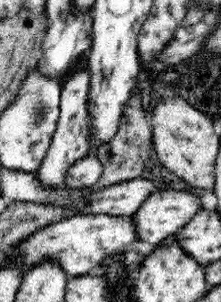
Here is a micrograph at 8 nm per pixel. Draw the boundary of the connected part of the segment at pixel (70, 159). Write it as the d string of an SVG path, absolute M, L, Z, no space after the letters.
M84 68L76 72L76 74L62 84L57 127L53 132L52 142L50 143L44 162L42 162L42 166L36 171L38 179L40 179L40 183L44 187L52 187L52 189L56 187L56 189L62 190L68 188L66 178L69 169L78 160L88 156L90 148L92 148L89 133L89 114L87 114L89 80L89 70Z

